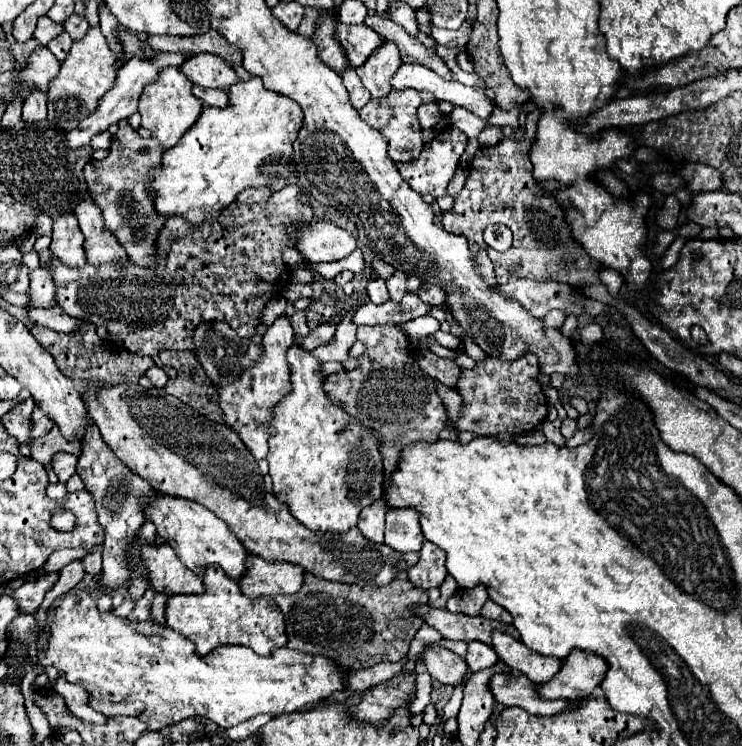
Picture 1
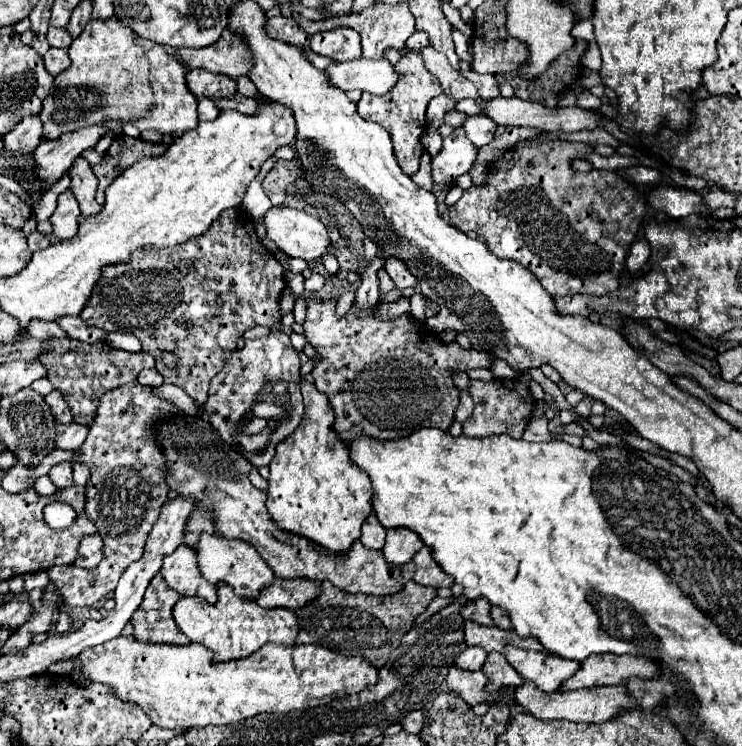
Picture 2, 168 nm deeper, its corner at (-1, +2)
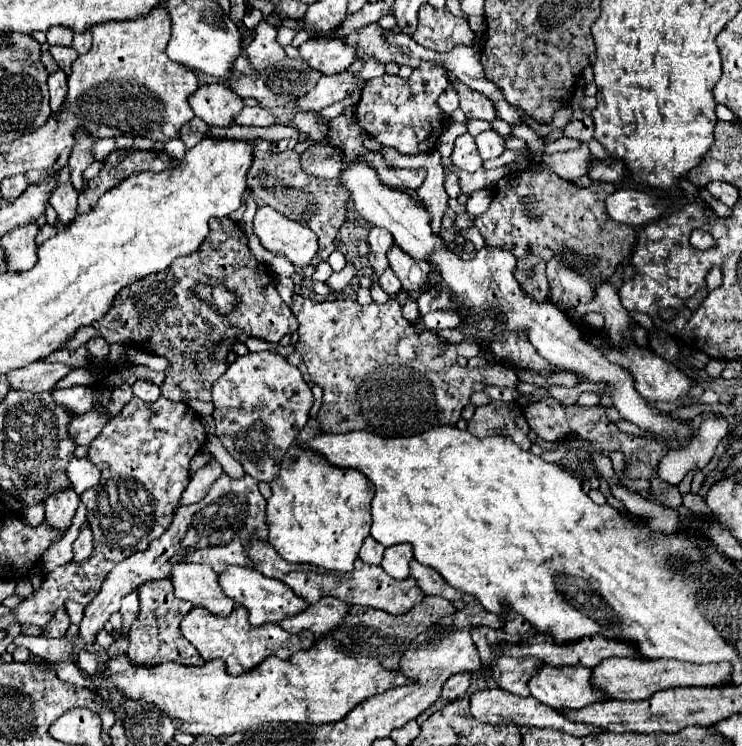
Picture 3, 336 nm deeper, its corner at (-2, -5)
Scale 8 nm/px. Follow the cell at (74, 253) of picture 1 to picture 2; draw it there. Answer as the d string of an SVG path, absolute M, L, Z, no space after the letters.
M70 189L60 193L56 211L50 217L50 223L54 227L54 231L52 231L54 237L58 241L66 241L66 239L74 237L74 233L78 233L78 217L80 217L78 201L70 193Z

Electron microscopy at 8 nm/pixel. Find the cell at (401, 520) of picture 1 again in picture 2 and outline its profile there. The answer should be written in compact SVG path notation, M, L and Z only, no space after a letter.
M390 529L382 551L386 561L402 565L412 561L418 549L422 549L422 539L418 537L418 533L410 533L410 529Z

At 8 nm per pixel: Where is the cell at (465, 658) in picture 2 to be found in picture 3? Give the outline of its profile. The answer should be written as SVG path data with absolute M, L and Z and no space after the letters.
M463 672L463 674L455 674L455 676L451 676L451 678L443 684L441 698L447 700L447 702L453 702L453 700L461 698L461 696L467 692L469 684L471 684L471 674L465 674L465 672Z

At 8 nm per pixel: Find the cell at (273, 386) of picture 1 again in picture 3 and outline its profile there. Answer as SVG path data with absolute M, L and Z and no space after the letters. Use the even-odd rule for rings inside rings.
M249 352L237 358L213 384L213 406L217 436L227 452L241 462L245 474L271 484L279 476L279 464L285 452L309 420L313 394L299 368L287 364L283 356ZM255 424L263 426L265 436L255 434Z

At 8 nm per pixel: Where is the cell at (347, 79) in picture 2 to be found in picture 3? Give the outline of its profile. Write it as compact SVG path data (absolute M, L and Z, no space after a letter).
M349 72L321 76L317 86L307 96L297 100L297 106L299 106L299 110L319 112L329 104L345 100L351 94L351 90L355 90L357 86L361 86L359 80L355 78L355 74L349 74Z

